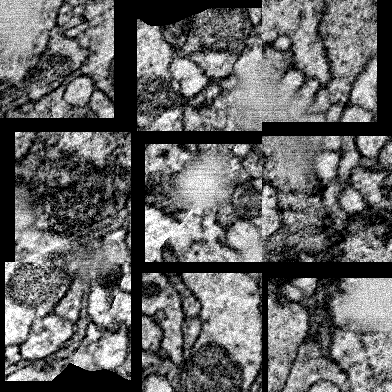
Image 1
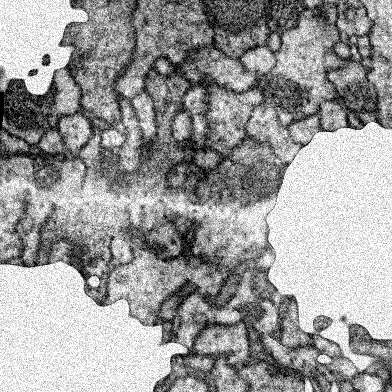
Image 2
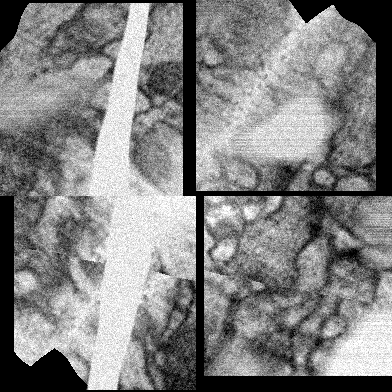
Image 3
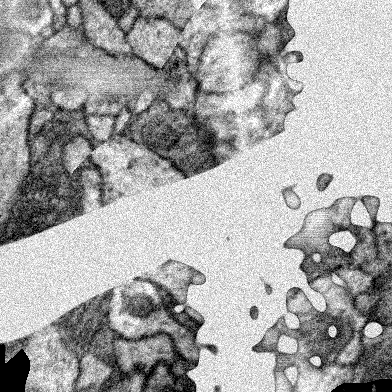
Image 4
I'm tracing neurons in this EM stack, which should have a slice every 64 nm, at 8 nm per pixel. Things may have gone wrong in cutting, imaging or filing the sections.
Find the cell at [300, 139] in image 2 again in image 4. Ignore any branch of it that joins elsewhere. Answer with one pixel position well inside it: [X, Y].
[100, 127]

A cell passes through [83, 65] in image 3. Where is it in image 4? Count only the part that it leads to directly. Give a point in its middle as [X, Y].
[72, 98]

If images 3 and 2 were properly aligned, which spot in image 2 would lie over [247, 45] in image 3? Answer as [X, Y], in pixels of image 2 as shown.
[226, 30]

